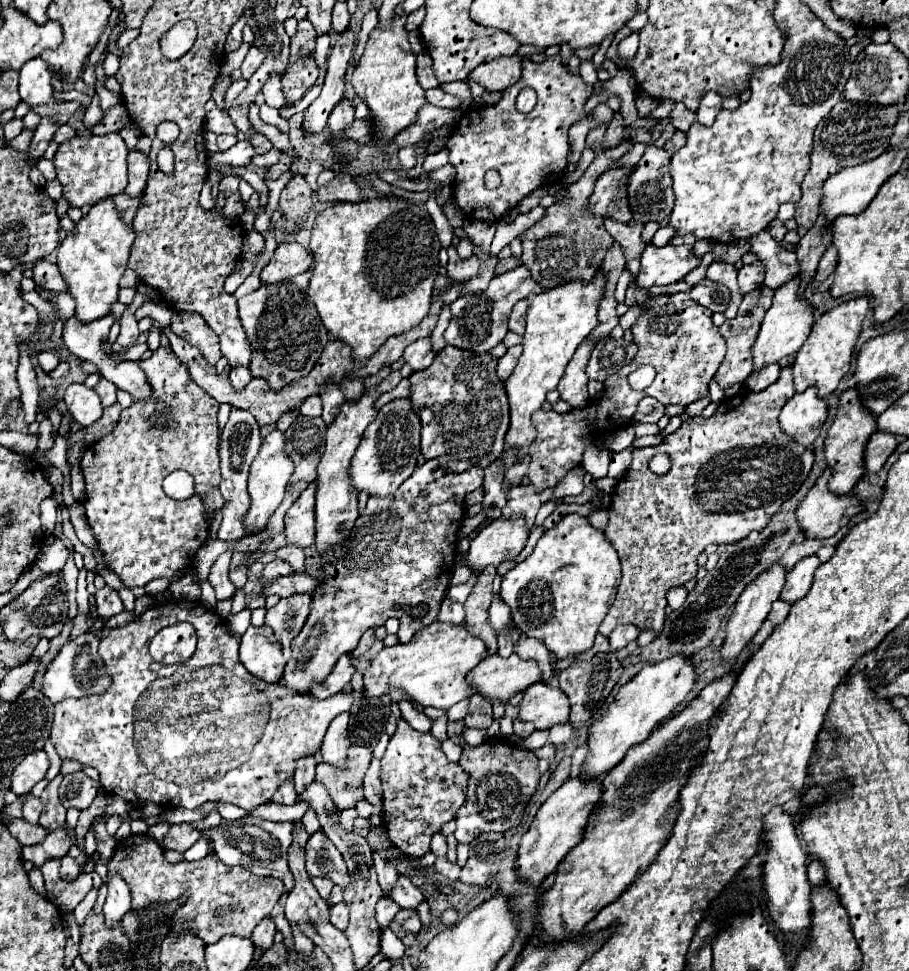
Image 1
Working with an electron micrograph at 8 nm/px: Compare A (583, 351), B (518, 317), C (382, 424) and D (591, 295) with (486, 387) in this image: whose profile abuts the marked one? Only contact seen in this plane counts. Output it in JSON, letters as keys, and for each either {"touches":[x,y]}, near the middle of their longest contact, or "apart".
{"A":"apart","B":"apart","C":{"touches":[419,420]},"D":{"touches":[509,414]}}

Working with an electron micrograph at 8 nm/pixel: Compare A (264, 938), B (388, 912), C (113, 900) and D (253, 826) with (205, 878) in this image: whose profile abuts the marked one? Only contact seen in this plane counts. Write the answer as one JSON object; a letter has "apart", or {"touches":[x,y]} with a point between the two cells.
{"A":{"touches":[258,923]},"B":"apart","C":{"touches":[126,885]},"D":{"touches":[249,870]}}

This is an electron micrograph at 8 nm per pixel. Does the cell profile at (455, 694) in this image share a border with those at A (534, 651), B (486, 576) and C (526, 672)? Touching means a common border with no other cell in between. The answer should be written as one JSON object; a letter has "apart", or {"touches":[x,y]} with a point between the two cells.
{"A":"apart","B":{"touches":[478,637]},"C":{"touches":[471,671]}}

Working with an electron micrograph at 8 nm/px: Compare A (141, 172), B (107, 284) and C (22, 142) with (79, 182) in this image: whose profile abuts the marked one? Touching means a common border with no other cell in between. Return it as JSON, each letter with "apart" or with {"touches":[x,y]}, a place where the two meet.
{"A":{"touches":[127,170]},"B":{"touches":[103,199]},"C":"apart"}

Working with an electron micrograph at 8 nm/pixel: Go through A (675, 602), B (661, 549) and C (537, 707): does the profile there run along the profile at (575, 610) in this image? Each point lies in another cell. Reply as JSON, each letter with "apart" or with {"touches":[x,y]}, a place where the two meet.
{"A":"apart","B":{"touches":[620,578]},"C":"apart"}

